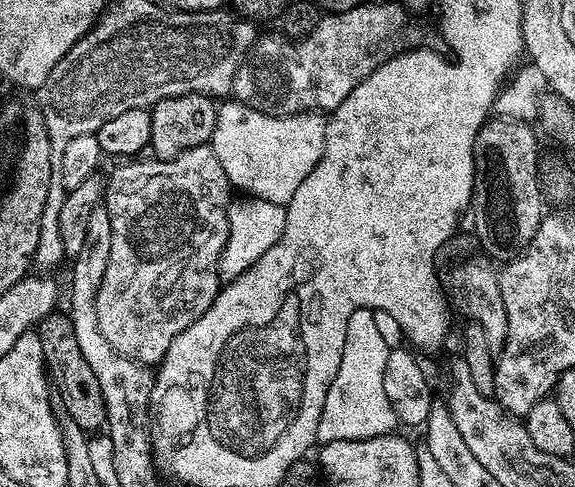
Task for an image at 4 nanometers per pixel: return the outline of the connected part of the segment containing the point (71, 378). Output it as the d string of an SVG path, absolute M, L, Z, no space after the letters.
M53 313L41 319L38 334L42 341L44 366L51 386L62 397L70 417L78 421L78 425L89 433L103 428L106 423L106 405L102 401L102 389L98 389L98 380L86 365L86 357L82 357L82 349L78 349L78 337L74 337L72 316L68 313Z

